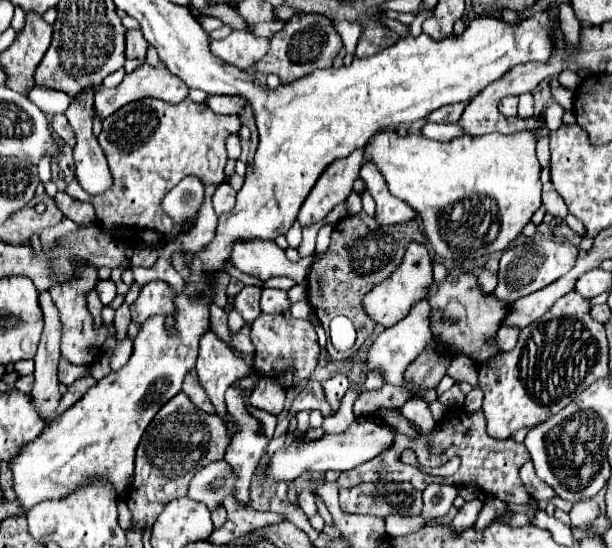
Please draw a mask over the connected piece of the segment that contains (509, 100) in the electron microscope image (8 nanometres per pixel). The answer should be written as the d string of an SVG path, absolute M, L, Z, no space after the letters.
M503 97L499 103L499 111L505 117L515 117L517 115L517 97Z

